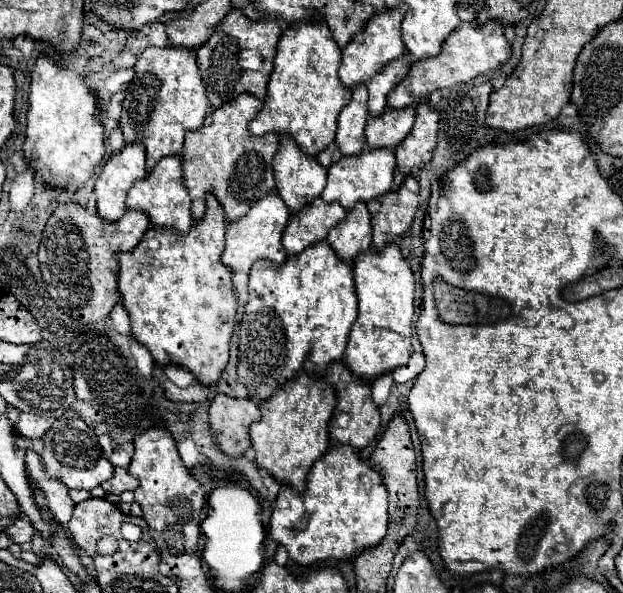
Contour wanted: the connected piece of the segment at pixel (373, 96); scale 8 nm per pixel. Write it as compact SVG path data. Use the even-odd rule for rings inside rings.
M399 58L397 62L391 62L389 66L385 66L385 70L367 84L369 116L377 118L381 112L385 112L387 94L407 76L407 70L409 70L409 64L405 62L405 58Z

